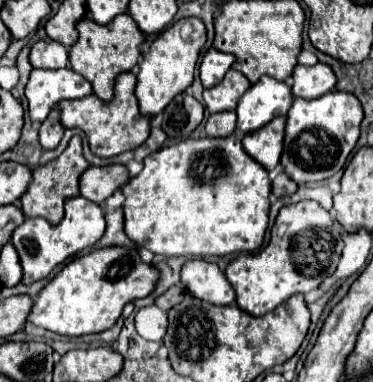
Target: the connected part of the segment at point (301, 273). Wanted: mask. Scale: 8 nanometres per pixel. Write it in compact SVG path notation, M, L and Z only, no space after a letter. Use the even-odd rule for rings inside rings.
M302 200L280 208L272 226L272 238L260 254L246 254L232 260L226 268L226 278L236 290L236 302L252 316L264 316L294 294L306 294L318 288L334 274L344 242L330 212L314 200ZM328 232L328 240L324 240Z

